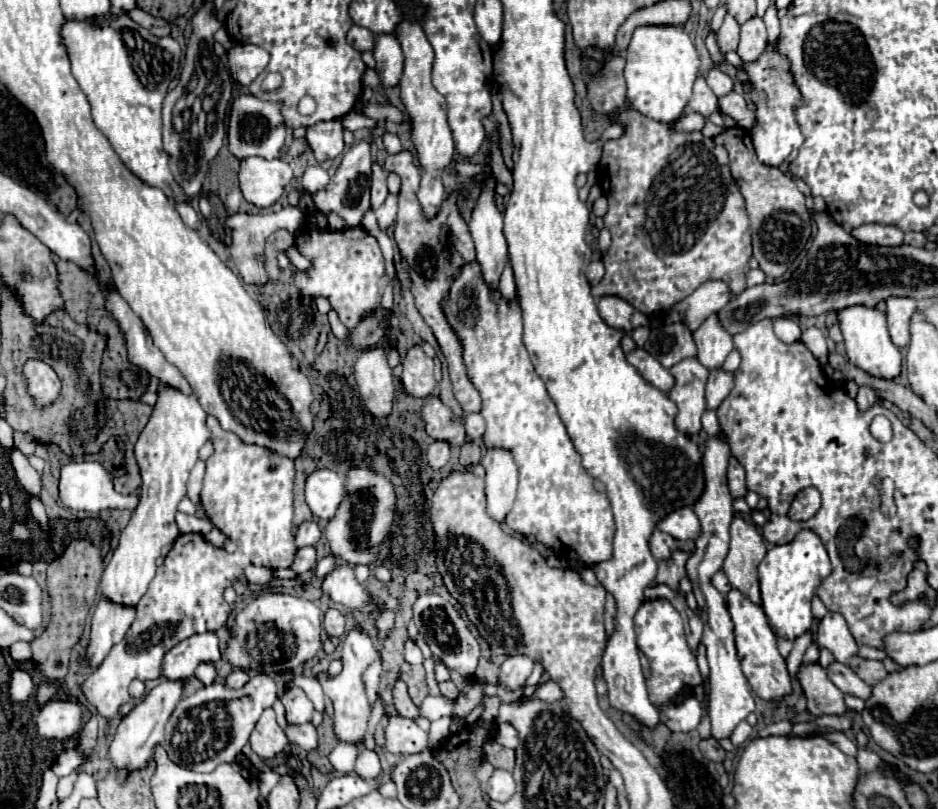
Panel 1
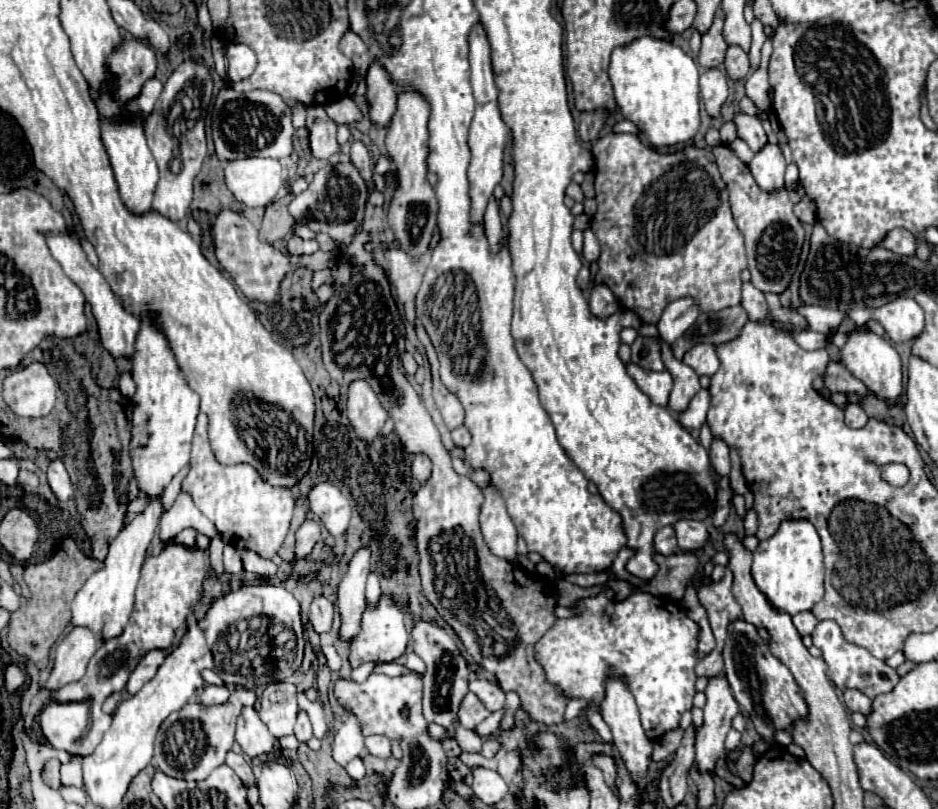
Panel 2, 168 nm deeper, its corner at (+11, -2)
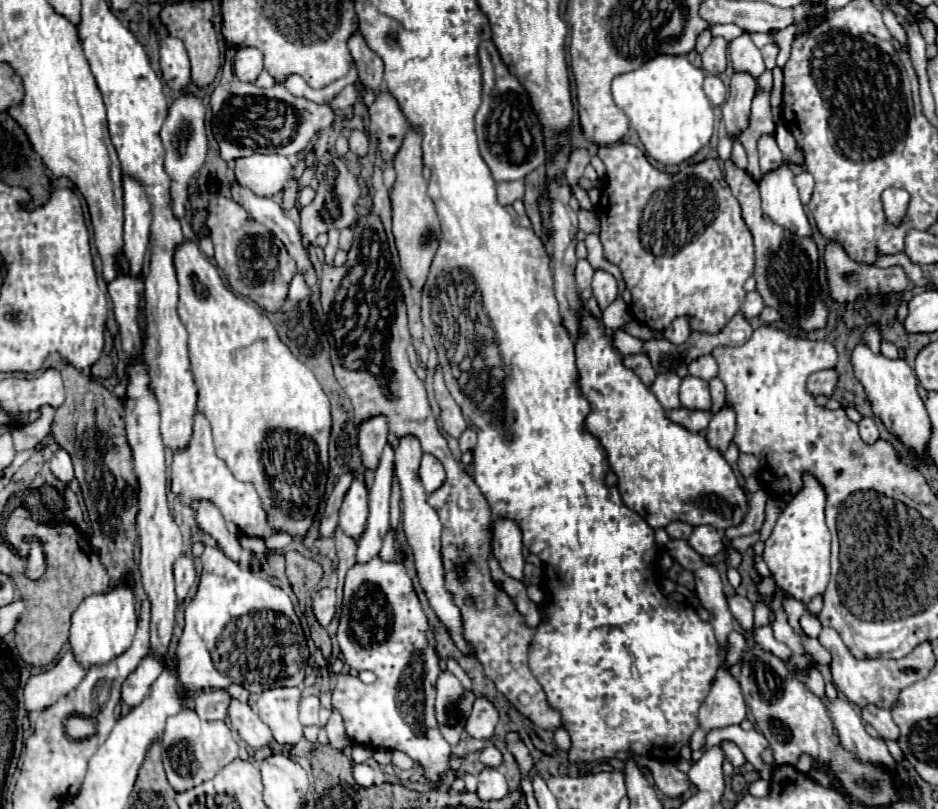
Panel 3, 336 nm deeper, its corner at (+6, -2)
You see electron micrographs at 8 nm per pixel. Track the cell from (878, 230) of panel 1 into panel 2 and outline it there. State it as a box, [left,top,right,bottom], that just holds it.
[879,228,917,256]

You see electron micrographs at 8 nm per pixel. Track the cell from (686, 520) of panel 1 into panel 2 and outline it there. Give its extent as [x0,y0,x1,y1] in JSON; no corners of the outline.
[673,520,709,552]

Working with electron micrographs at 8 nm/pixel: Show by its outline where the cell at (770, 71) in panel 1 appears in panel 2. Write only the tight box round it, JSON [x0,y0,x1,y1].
[749,142,785,190]

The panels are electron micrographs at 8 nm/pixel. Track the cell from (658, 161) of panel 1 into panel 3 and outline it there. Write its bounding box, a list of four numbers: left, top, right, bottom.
[596,142,754,334]

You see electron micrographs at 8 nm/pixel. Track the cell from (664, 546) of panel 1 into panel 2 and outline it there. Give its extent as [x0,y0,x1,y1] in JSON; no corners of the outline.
[653,526,677,556]

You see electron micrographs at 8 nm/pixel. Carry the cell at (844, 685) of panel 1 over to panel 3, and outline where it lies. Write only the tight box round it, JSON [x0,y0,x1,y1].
[862,706,900,742]

